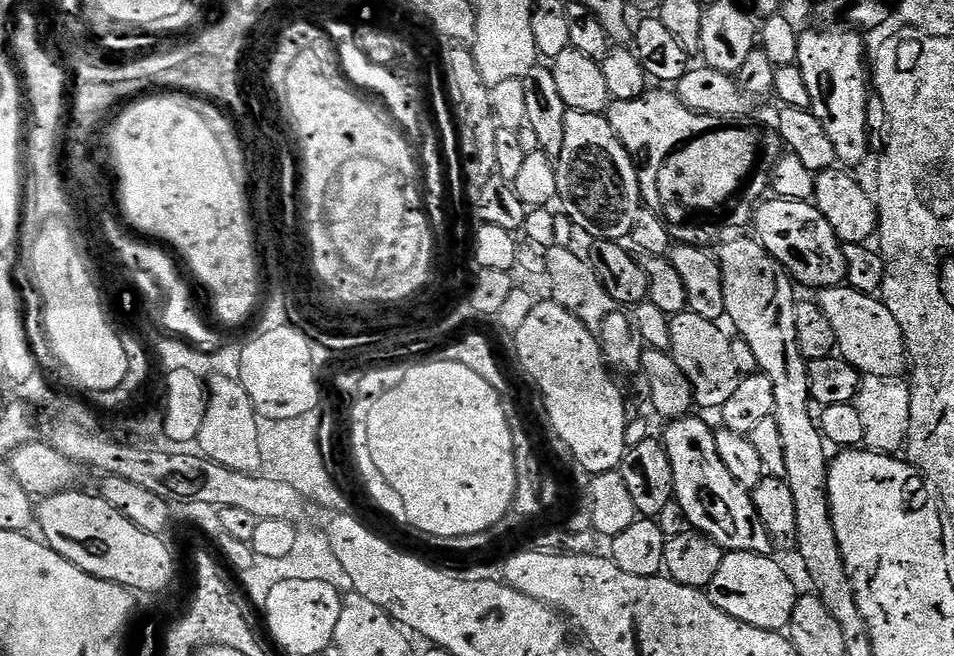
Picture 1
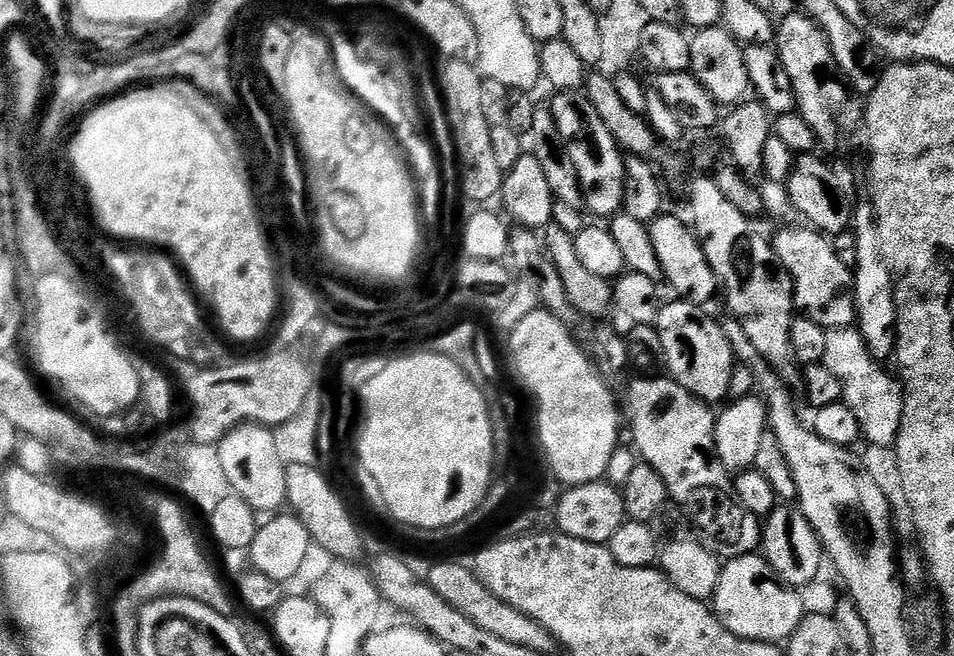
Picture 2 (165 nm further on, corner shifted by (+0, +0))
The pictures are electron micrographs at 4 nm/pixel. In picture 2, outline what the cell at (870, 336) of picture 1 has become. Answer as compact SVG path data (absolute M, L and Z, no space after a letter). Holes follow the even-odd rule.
M800 226L804 228L784 228L776 237L771 237L771 245L773 250L776 252L778 259L784 264L786 270L793 278L793 298L795 300L795 311L802 314L803 319L813 320L815 324L821 324L825 330L831 330L834 328L846 328L849 327L856 319L856 310L852 307L852 273L853 269L842 266L842 262L838 258L838 254L834 254L832 245L830 243L829 237L813 230L808 226Z

